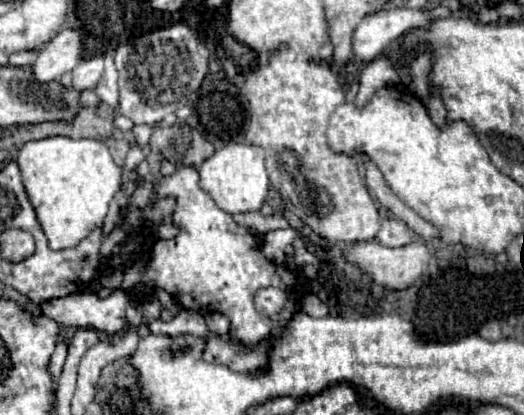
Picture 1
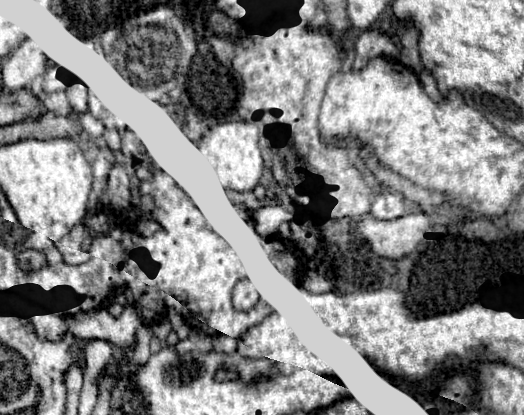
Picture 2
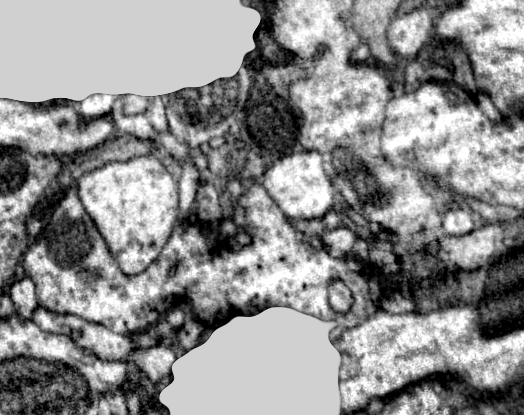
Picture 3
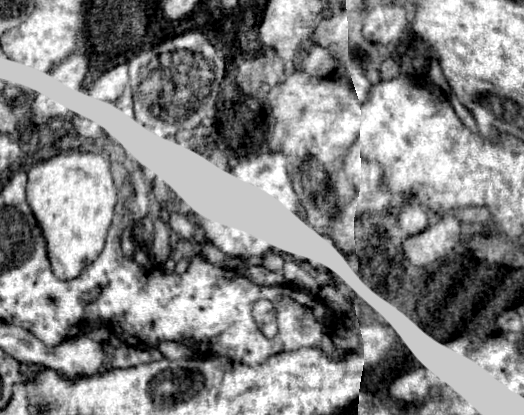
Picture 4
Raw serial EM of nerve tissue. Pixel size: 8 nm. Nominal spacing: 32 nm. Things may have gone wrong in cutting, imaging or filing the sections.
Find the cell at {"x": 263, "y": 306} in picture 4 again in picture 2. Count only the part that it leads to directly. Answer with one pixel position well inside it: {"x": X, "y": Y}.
{"x": 247, "y": 295}

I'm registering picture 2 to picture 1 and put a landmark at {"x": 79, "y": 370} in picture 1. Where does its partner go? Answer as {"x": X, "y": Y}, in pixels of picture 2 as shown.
{"x": 99, "y": 384}

